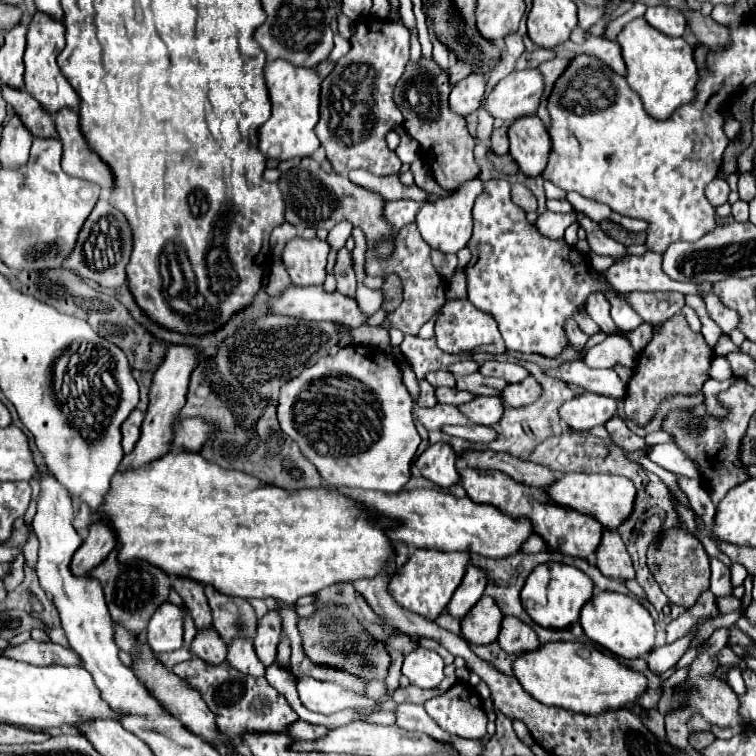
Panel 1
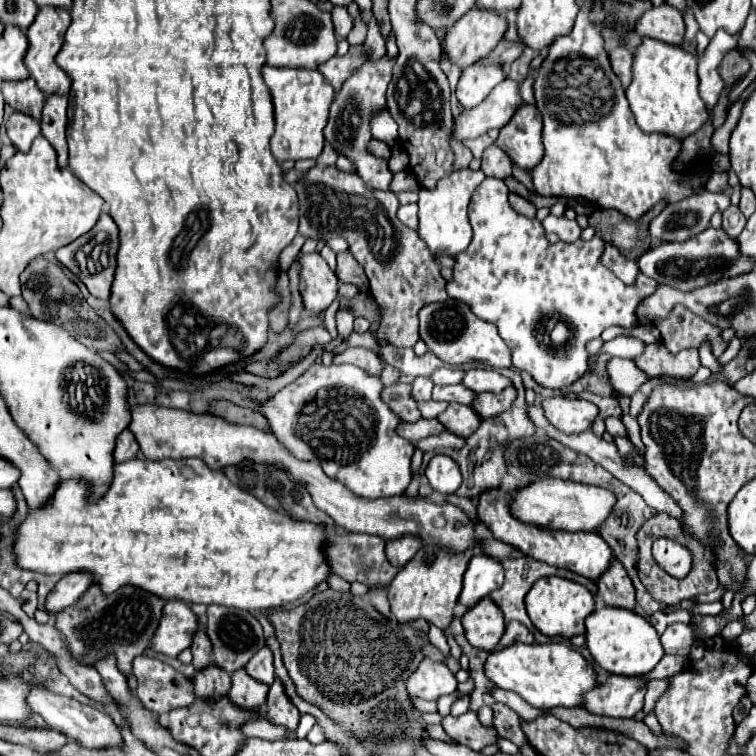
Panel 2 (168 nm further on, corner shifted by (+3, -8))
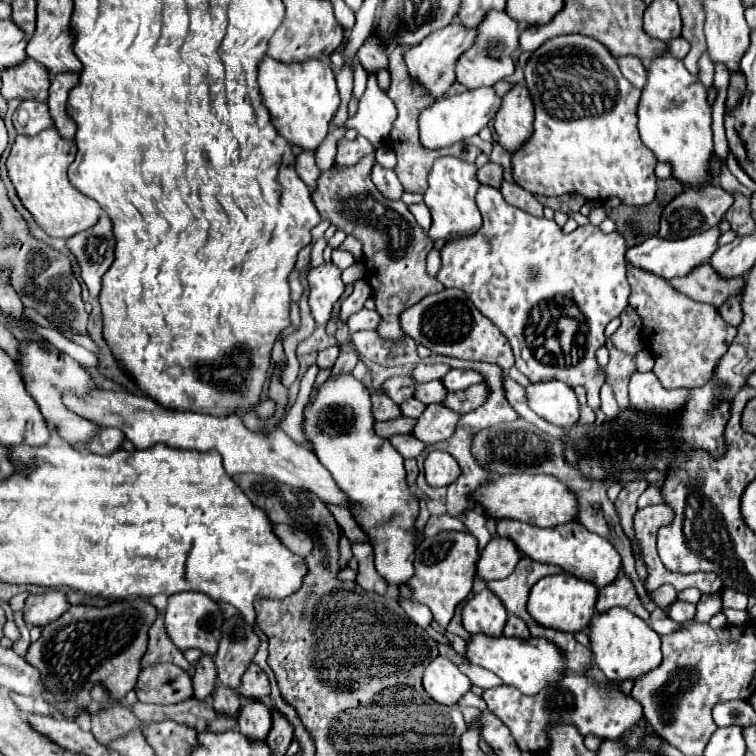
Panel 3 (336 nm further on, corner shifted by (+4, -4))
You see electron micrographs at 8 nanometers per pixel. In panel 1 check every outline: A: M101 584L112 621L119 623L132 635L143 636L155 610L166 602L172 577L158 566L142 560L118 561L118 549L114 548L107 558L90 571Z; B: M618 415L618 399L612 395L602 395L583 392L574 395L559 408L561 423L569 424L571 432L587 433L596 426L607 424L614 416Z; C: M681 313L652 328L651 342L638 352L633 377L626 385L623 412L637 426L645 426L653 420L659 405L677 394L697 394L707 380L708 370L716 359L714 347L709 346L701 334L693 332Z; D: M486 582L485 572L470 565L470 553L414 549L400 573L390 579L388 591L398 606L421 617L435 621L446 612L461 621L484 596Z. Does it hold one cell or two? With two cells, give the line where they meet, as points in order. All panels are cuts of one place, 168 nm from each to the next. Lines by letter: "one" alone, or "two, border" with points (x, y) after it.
A: one
B: one
C: one
D: two, border (469, 564), (450, 597), (445, 611)

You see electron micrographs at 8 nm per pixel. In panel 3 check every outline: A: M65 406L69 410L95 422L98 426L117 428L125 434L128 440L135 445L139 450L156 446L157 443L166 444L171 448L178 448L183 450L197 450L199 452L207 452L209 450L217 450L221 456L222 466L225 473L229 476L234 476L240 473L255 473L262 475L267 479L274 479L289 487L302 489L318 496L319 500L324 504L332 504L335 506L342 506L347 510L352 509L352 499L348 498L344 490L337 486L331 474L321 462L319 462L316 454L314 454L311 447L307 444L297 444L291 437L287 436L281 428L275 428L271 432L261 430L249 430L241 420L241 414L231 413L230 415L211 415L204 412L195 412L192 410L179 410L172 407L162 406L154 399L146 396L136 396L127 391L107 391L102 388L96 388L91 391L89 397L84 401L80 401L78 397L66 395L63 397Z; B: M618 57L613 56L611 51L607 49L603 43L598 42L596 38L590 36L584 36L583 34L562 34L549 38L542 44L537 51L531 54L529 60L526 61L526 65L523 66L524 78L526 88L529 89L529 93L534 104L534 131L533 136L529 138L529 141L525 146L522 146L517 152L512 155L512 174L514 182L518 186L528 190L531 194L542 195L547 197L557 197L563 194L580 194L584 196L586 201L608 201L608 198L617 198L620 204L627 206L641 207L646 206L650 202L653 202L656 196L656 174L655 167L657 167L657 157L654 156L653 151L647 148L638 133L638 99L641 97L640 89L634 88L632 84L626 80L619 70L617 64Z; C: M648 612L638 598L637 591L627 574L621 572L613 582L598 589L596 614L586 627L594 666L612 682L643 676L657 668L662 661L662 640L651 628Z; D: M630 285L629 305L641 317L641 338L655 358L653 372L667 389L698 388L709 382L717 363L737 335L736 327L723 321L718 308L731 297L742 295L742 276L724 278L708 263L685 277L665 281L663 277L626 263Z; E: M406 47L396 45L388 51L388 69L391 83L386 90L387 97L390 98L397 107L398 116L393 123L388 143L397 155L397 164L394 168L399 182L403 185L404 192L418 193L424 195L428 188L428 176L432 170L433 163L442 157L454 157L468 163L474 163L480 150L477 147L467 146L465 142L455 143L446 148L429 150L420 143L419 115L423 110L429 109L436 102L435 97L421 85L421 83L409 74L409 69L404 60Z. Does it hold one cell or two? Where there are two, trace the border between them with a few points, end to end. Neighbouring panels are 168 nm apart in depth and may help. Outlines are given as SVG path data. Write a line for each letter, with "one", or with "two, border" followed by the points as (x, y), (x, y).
A: one
B: one
C: two, border (596, 613), (605, 611), (613, 606), (622, 606), (648, 622)
D: two, border (670, 281), (669, 283), (675, 289), (681, 291), (694, 301), (714, 305), (717, 308)
E: one

